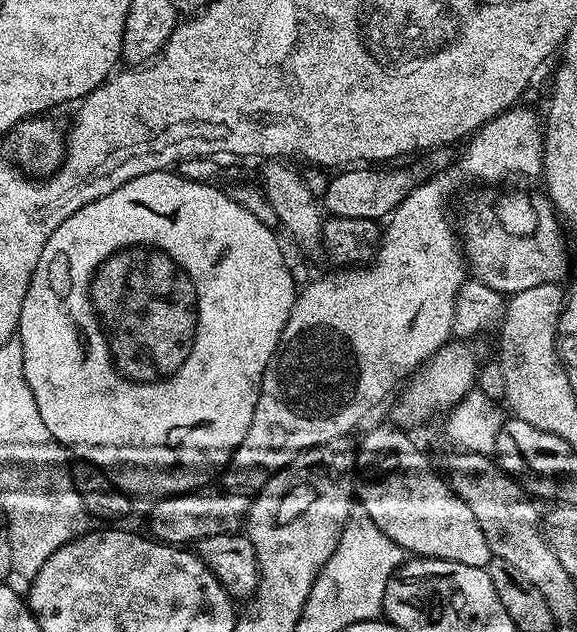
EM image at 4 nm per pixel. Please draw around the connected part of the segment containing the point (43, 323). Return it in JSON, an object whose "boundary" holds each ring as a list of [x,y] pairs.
{"boundary":[[[171,169],[133,177],[133,181],[113,189],[113,193],[77,209],[77,213],[73,213],[73,217],[61,221],[61,225],[57,225],[57,229],[51,234],[49,241],[45,241],[45,249],[41,249],[41,261],[37,261],[37,269],[29,281],[25,301],[21,305],[21,317],[19,318],[17,332],[17,338],[21,341],[21,353],[25,365],[25,381],[29,381],[29,389],[33,389],[33,401],[37,401],[37,413],[41,413],[41,421],[45,421],[45,429],[49,429],[53,438],[61,446],[67,448],[76,460],[91,463],[94,467],[100,467],[111,478],[114,487],[121,488],[122,491],[127,492],[132,497],[148,495],[151,501],[158,501],[166,499],[168,495],[185,495],[206,488],[208,483],[203,475],[211,475],[215,470],[218,472],[220,469],[226,468],[228,461],[231,460],[237,449],[237,445],[241,445],[241,441],[245,441],[245,433],[249,433],[249,425],[253,421],[253,409],[257,409],[257,397],[263,384],[263,374],[273,357],[273,353],[279,348],[279,338],[289,321],[289,313],[295,304],[297,284],[291,276],[288,260],[283,260],[283,251],[279,248],[277,235],[274,230],[261,225],[260,221],[257,221],[257,218],[253,217],[248,210],[231,201],[218,186],[189,180]]]}

